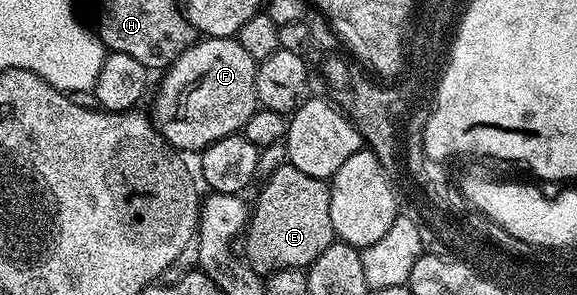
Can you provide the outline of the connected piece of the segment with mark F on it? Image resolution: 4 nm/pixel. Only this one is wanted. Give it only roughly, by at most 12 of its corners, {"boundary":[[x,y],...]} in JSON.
{"boundary":[[208,37],[165,70],[153,120],[175,150],[245,130],[256,62]]}

